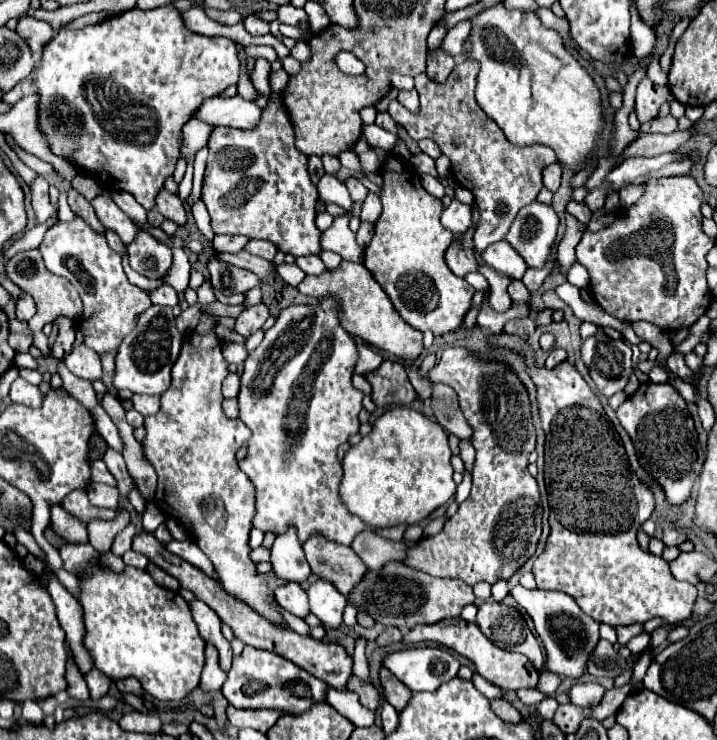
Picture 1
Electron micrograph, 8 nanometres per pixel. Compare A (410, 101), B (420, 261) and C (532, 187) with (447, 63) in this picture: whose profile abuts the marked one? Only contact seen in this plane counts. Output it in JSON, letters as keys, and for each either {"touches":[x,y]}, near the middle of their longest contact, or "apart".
{"A":"apart","B":"apart","C":{"touches":[445,78]}}

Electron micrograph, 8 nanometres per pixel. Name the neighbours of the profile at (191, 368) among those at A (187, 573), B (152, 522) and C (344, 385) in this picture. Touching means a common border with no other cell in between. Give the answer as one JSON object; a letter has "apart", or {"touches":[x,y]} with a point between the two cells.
{"A":{"touches":[247,603]},"B":{"touches":[159,508]},"C":{"touches":[253,489]}}

